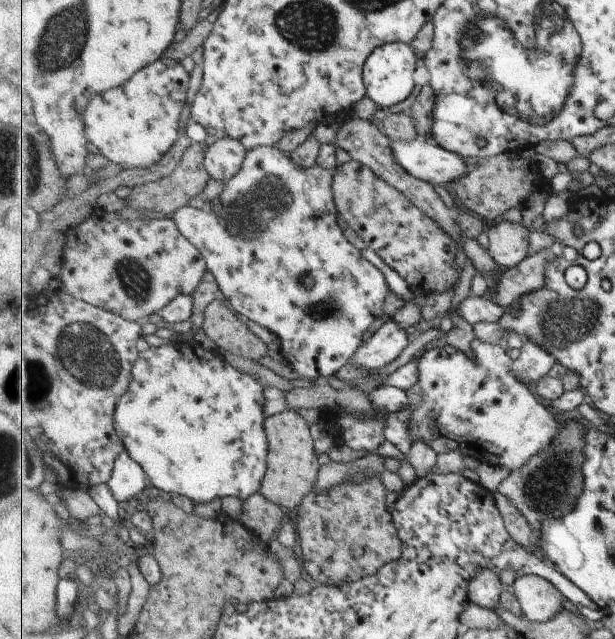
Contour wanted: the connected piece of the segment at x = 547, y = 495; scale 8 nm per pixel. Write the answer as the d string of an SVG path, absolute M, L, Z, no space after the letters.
M569 421L560 428L560 433L550 442L546 449L540 450L519 470L510 471L510 475L499 485L499 490L526 516L534 530L534 551L545 560L542 543L542 523L546 520L563 518L578 506L583 494L586 476L583 467L586 464L584 449L590 424L586 426L577 421Z

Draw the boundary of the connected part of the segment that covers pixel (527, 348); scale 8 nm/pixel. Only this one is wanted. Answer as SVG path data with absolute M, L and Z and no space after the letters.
M525 338L522 341L520 355L514 360L514 373L528 387L537 384L551 372L551 368L555 366L555 358L537 344L533 344L533 341Z

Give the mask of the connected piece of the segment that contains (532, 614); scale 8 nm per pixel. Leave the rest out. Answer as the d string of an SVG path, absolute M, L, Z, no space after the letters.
M537 575L519 576L512 588L523 614L531 621L550 621L569 605L562 591L550 579Z

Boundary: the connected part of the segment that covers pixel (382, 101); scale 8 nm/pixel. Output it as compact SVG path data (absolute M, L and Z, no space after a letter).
M394 42L375 49L367 59L364 66L364 81L366 82L367 95L384 110L407 100L415 88L415 70L421 63L417 58L415 50L410 44L404 42Z

